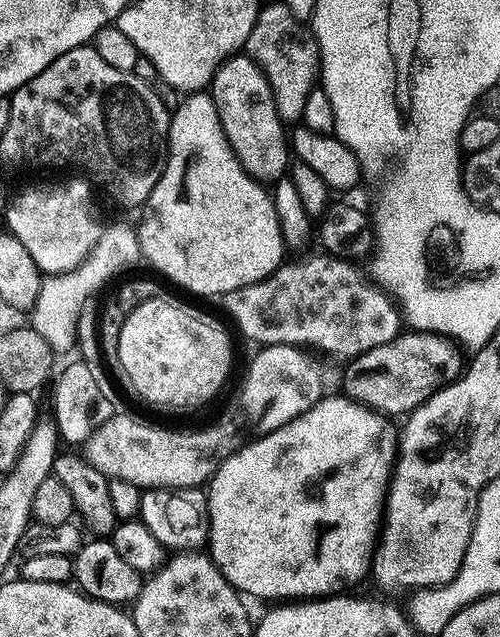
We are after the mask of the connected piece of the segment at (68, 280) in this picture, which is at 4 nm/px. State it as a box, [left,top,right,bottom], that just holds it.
[28,223,143,353]

